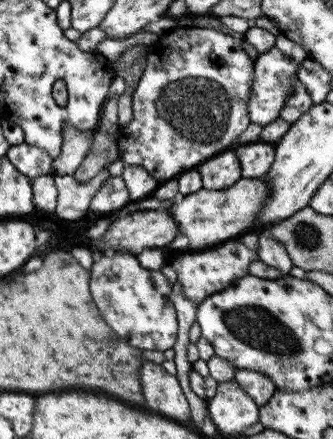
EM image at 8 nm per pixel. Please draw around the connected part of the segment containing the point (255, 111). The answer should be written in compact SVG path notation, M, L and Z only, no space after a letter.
M276 46L254 59L254 77L248 106L250 122L265 126L280 118L283 103L287 102L294 85L299 82L295 78L298 66L297 62L283 54Z

